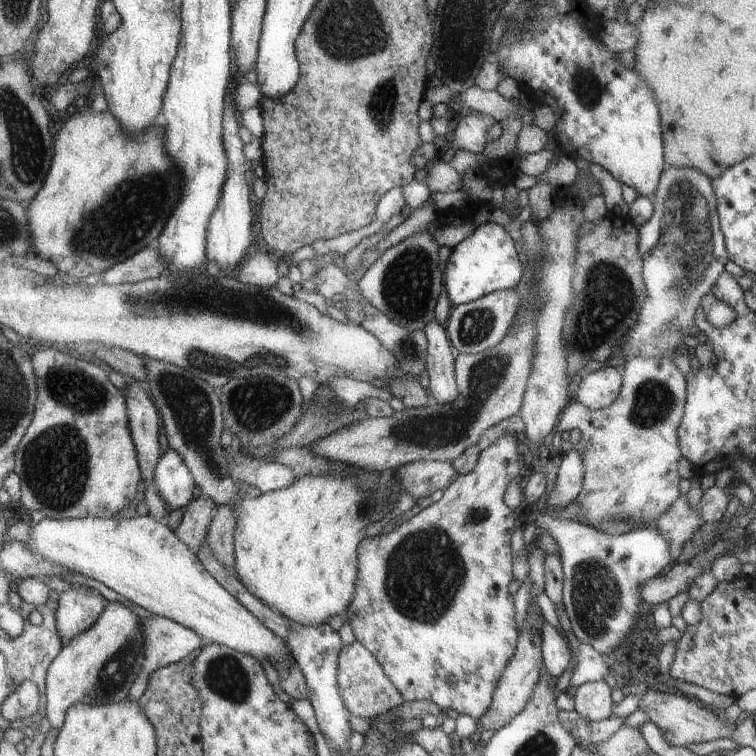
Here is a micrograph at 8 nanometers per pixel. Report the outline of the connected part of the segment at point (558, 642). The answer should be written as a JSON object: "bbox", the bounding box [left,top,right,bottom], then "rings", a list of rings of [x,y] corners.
{"bbox":[541,624,571,678],"rings":[[[549,624],[543,626],[541,650],[543,650],[545,674],[549,674],[551,678],[559,678],[569,668],[567,664],[571,662],[571,658],[569,658],[569,652],[567,652],[567,644]]]}

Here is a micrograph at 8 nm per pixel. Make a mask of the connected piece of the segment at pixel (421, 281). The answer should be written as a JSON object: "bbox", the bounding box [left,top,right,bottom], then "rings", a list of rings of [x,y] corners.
{"bbox":[361,234,443,332],"rings":[[[431,234],[409,236],[401,244],[381,254],[363,276],[361,290],[379,310],[413,332],[425,330],[435,320],[435,306],[443,292],[443,272],[439,268],[439,244]]]}

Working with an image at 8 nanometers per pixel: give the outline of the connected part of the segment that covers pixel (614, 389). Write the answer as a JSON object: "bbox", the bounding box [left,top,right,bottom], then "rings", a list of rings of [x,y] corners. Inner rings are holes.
{"bbox":[575,366,623,410],"rings":[[[601,366],[591,374],[581,374],[581,382],[575,392],[575,402],[587,406],[589,410],[601,410],[613,404],[621,392],[623,376],[617,368]]]}

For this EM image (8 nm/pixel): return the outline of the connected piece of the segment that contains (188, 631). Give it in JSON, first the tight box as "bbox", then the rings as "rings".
{"bbox":[145,616,215,674],"rings":[[[153,616],[147,620],[147,658],[145,670],[153,674],[169,664],[177,664],[189,658],[193,652],[215,644],[215,640],[205,638],[197,630],[183,626],[181,622]]]}

